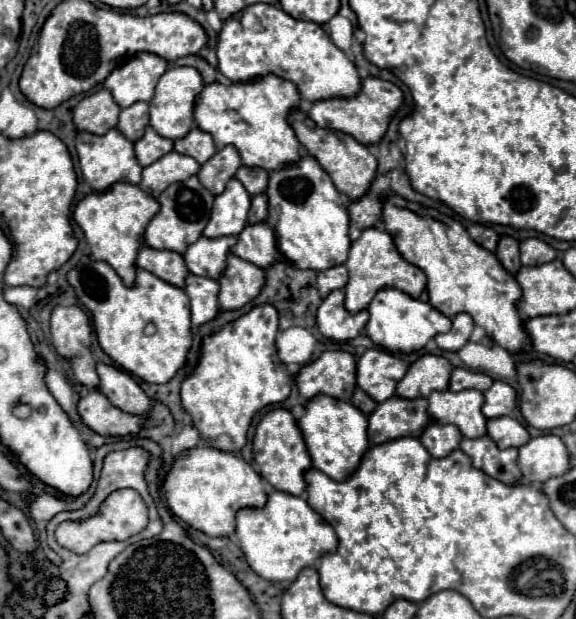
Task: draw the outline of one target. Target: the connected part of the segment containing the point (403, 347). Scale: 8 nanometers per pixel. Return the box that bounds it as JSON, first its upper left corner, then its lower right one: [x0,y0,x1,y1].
[365,288,451,352]

